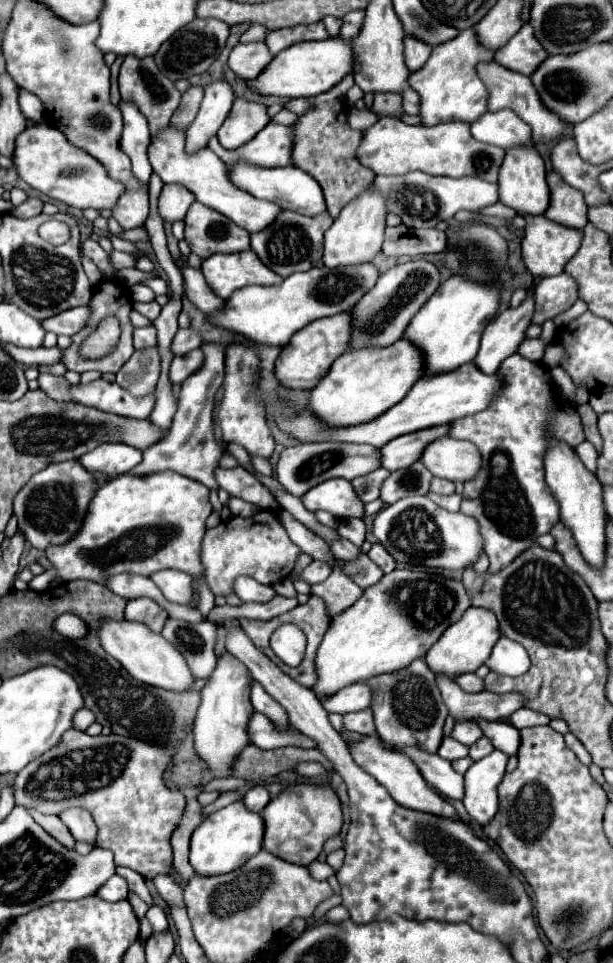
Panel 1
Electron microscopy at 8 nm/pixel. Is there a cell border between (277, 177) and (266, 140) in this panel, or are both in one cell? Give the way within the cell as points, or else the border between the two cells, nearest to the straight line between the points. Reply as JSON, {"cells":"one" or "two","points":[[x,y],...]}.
{"cells":"two","points":[[227,165],[239,163],[241,159],[244,159],[247,163],[253,164],[255,167],[277,168],[293,165]]}

